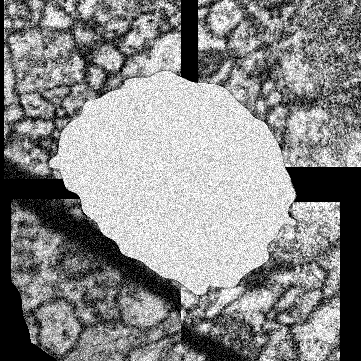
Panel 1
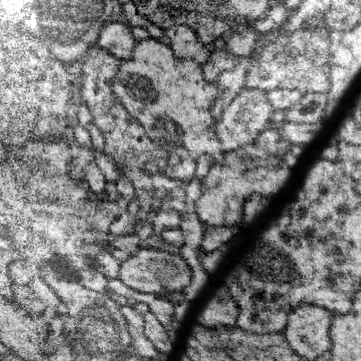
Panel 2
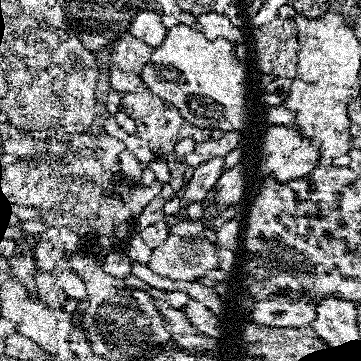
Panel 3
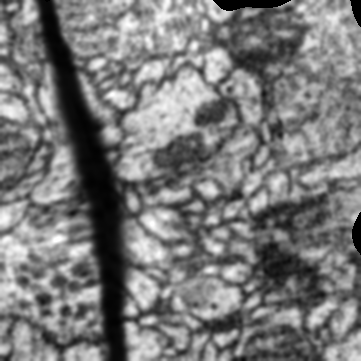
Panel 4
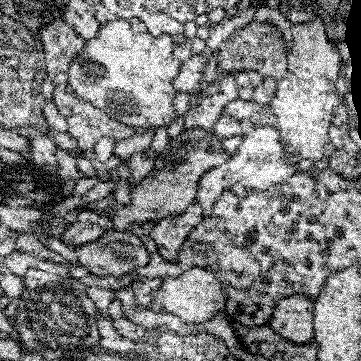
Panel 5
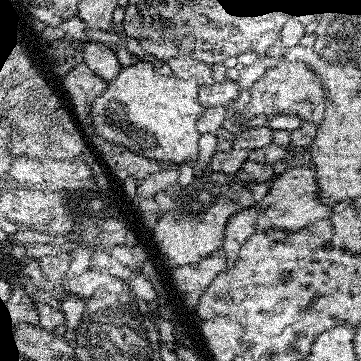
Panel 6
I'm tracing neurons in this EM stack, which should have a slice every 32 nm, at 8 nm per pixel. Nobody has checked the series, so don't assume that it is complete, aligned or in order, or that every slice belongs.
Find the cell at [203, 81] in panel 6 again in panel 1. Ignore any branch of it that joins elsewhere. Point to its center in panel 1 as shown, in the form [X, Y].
[144, 31]

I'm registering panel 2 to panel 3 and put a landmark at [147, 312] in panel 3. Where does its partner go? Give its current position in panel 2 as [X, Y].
[119, 319]

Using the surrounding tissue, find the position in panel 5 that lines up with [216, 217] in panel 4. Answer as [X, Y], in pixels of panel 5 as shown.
[101, 174]

